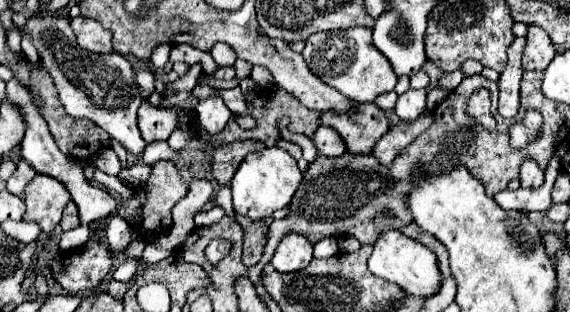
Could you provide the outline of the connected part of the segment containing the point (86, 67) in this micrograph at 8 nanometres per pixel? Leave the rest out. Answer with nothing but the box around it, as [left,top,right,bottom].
[17,16,147,154]

